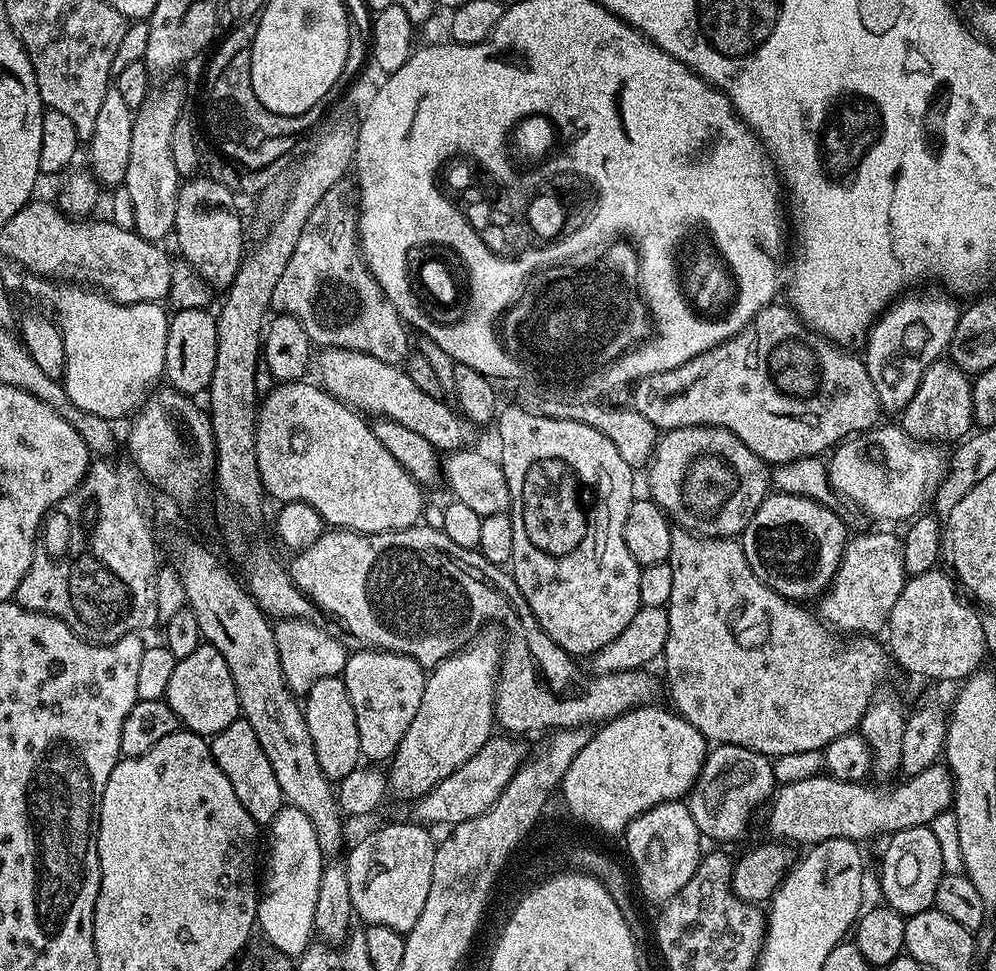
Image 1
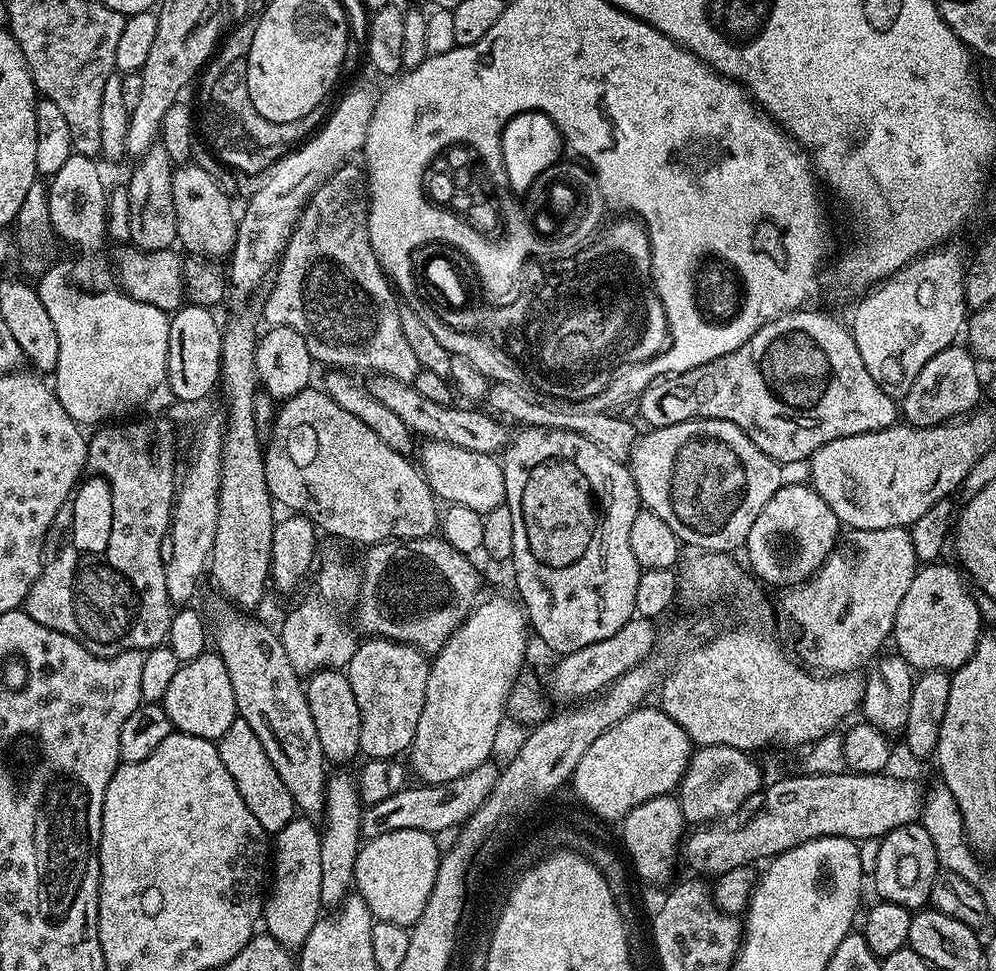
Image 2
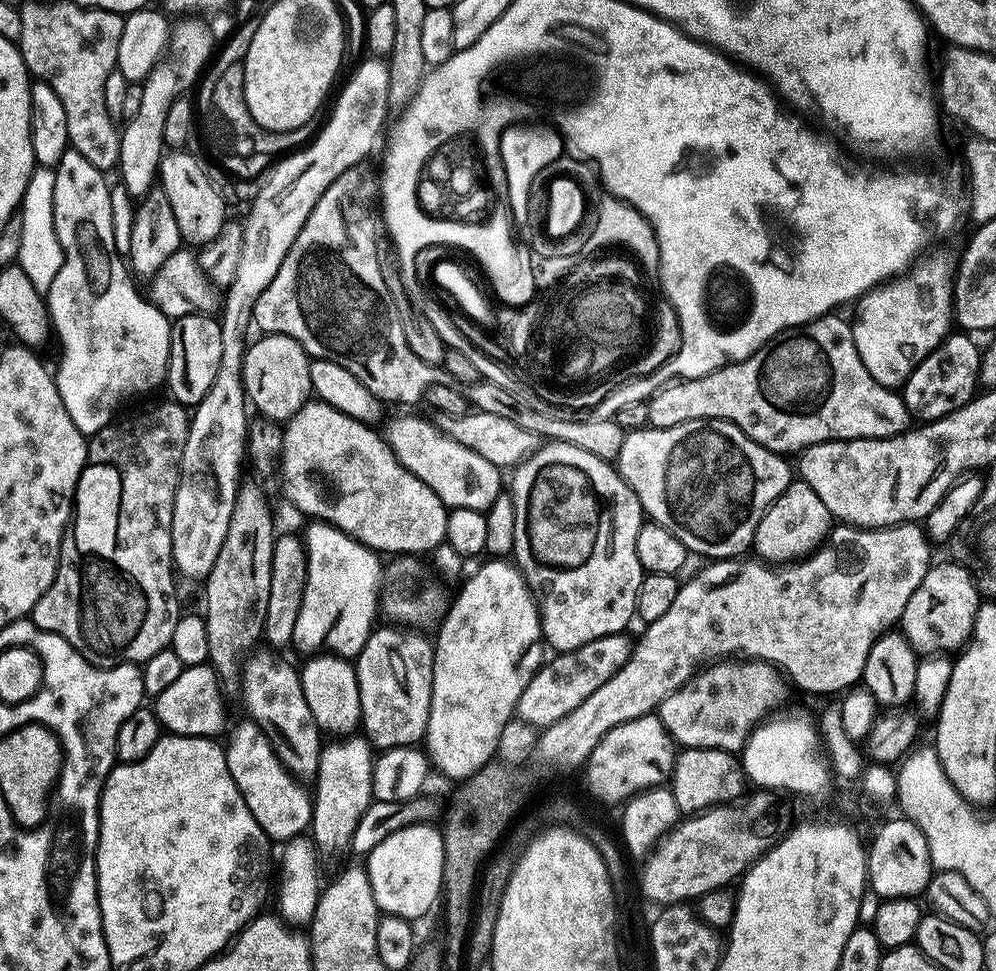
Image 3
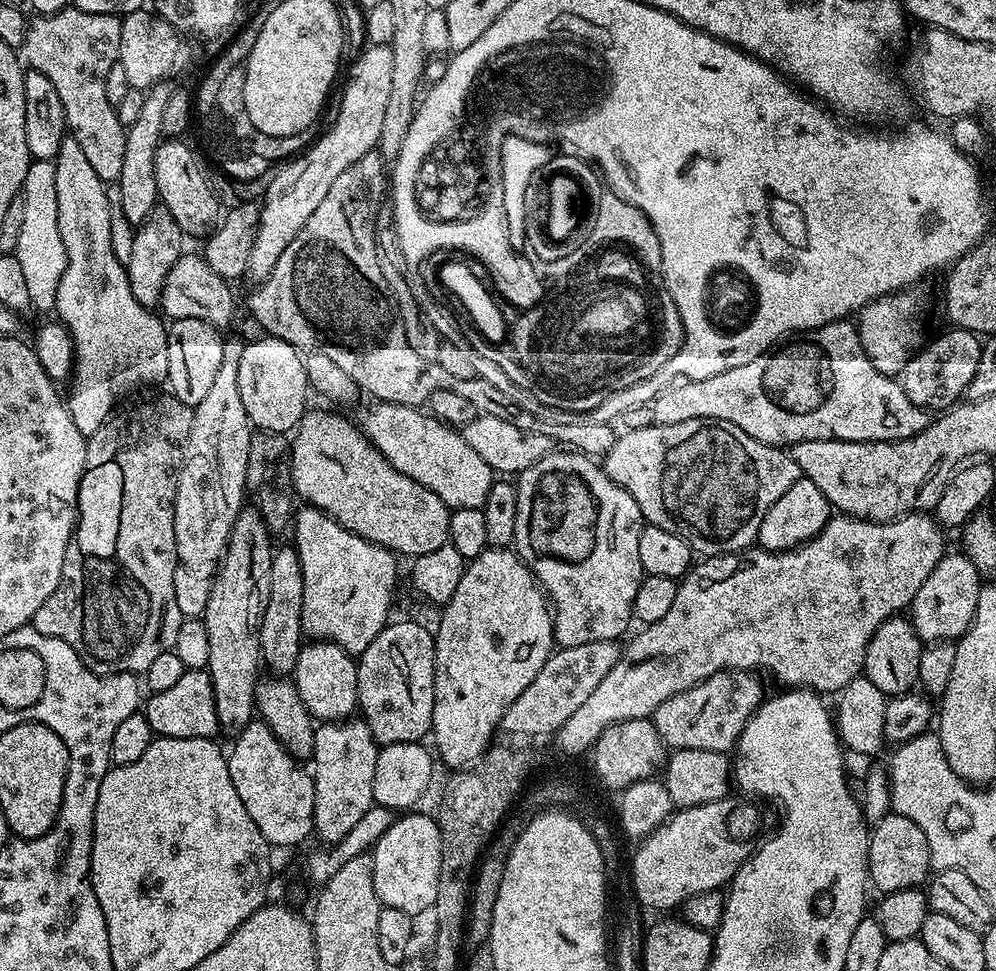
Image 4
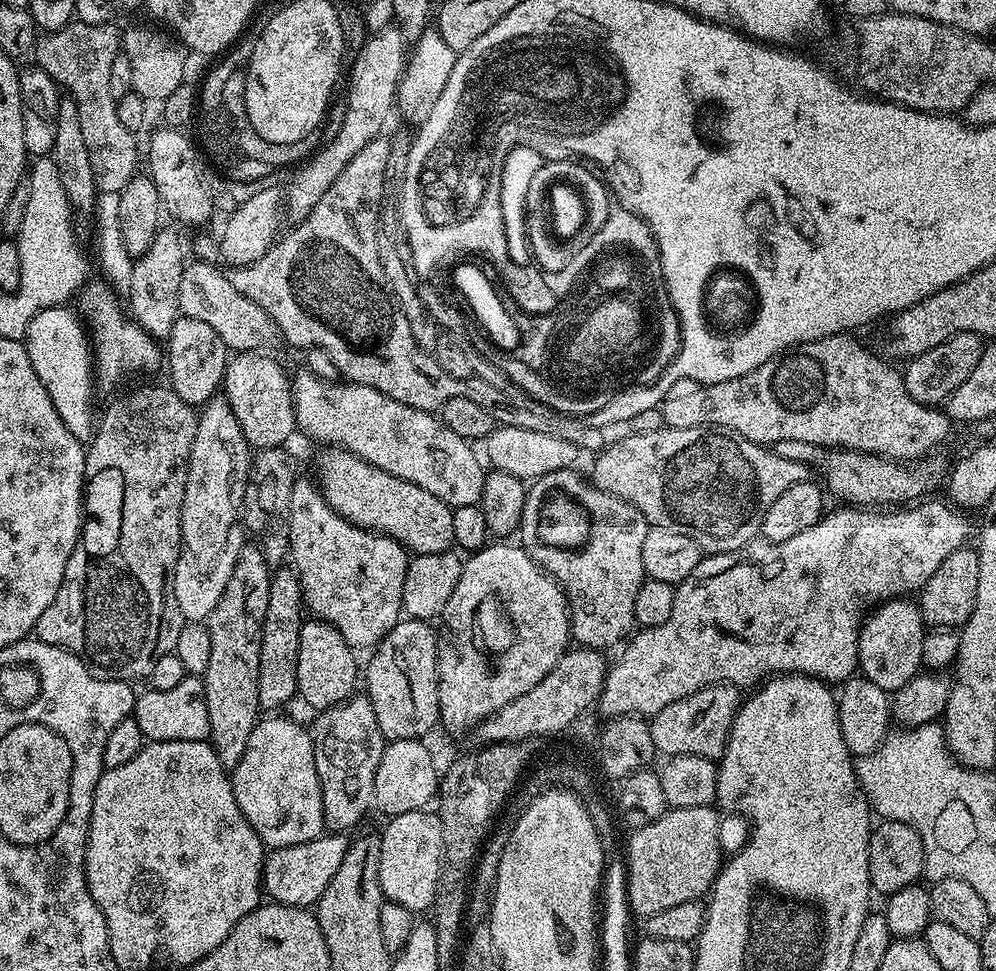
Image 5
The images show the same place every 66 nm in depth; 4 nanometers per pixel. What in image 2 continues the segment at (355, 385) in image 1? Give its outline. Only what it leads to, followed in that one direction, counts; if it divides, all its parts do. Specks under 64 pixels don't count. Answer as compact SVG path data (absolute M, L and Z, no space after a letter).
M373 375L371 380L372 396L378 398L378 402L382 402L382 406L394 410L394 414L398 414L398 418L402 418L402 422L406 422L410 431L424 440L446 442L450 446L462 446L462 450L474 450L491 456L499 453L510 439L510 432L503 428L505 425L487 411L479 412L476 409L479 407L456 408L457 406L452 404L438 406L438 402L430 402L423 394L418 394L418 390L413 388L411 383L395 380L389 376L377 375Z

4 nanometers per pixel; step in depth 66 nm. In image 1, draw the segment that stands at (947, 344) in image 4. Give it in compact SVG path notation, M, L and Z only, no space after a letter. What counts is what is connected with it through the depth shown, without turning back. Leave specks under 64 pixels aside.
M951 359L935 360L926 370L926 374L922 374L922 382L918 382L918 390L914 390L914 398L910 398L904 411L899 413L899 427L915 440L941 442L940 440L957 439L956 441L959 441L967 437L974 428L972 386L973 381L969 373L956 367Z

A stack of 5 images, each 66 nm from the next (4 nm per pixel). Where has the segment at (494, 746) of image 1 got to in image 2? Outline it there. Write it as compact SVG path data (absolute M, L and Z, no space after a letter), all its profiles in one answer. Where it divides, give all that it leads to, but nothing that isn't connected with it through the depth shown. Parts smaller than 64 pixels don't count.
M489 762L441 784L421 783L420 788L404 787L398 794L390 794L390 798L382 798L382 802L374 802L363 809L361 833L371 838L390 834L390 830L422 830L433 834L441 834L447 828L459 829L486 802L486 798L494 790L498 768Z

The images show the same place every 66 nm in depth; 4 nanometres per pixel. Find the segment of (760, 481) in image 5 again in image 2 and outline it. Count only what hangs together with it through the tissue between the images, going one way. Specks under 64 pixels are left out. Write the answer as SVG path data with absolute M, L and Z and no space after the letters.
M702 418L674 422L674 426L652 428L641 435L632 447L630 457L632 477L638 486L641 505L647 511L658 514L670 530L679 538L681 545L702 552L735 553L735 548L743 549L748 542L750 526L762 514L762 506L774 498L780 489L781 465L770 458L734 422L718 418Z

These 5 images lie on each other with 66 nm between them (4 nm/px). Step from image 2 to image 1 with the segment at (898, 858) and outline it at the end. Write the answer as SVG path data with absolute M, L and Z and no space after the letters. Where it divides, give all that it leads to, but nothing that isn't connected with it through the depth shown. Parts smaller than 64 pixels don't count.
M925 826L891 833L887 840L884 857L880 860L880 892L884 895L883 903L905 918L929 911L936 903L938 882L946 875L938 838L934 838L931 827Z

